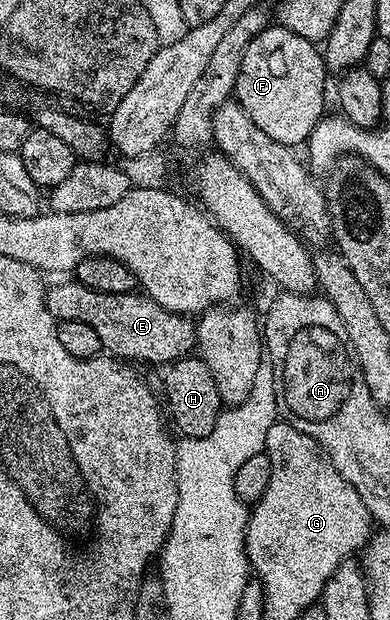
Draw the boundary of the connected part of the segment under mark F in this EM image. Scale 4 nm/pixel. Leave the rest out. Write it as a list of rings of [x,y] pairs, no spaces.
[[[269,26],[246,46],[242,54],[242,66],[238,70],[234,99],[254,118],[254,126],[274,138],[274,142],[282,142],[289,146],[303,145],[314,126],[325,115],[324,109],[324,58],[321,49],[313,41],[294,34],[283,26]]]

